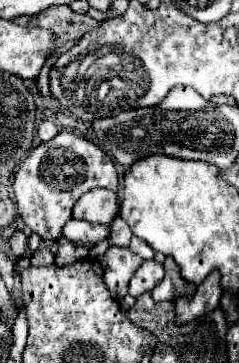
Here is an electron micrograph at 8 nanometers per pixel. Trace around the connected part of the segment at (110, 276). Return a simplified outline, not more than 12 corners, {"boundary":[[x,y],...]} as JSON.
{"boundary":[[112,245],[100,259],[108,291],[122,299],[142,257]]}

